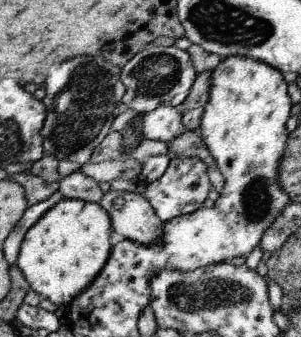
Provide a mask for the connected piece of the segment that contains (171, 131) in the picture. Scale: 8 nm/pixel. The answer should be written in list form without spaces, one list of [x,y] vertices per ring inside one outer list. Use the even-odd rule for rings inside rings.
[[[156,107],[153,111],[142,115],[140,125],[142,137],[168,144],[185,131],[181,116],[177,107]]]

